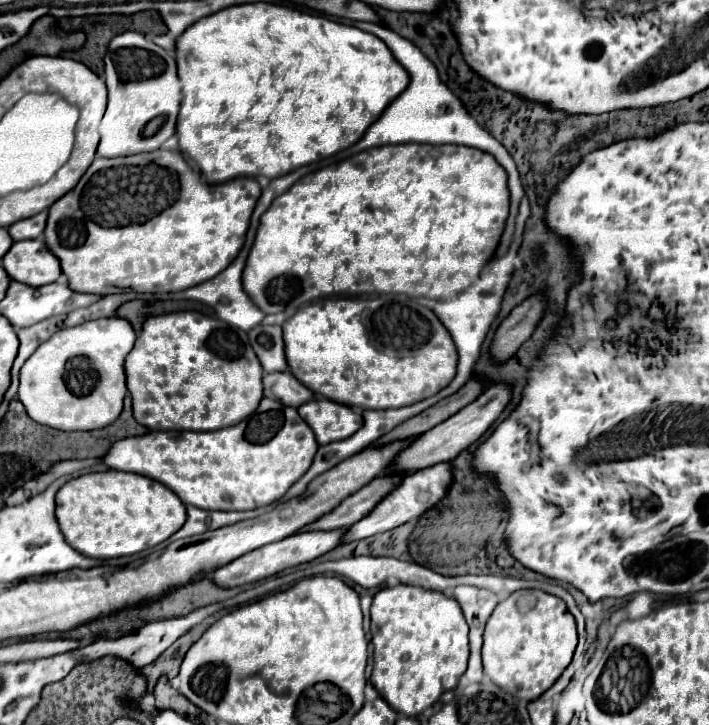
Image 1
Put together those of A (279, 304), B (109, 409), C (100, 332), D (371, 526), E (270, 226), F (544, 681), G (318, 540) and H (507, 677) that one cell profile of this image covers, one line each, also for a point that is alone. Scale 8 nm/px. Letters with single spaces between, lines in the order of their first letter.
A E
B C
D
F H
G

